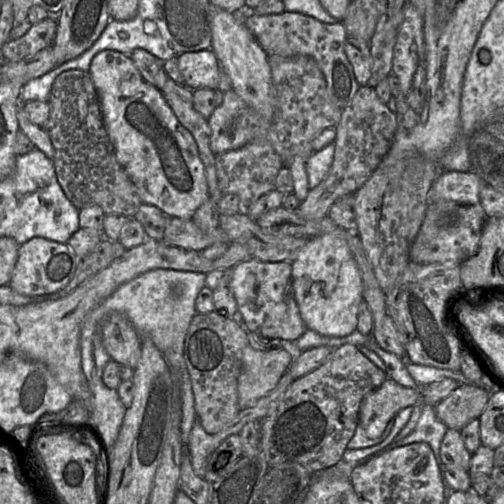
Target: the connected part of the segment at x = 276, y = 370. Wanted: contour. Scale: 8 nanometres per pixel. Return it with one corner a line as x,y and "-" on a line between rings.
249,344
242,352
242,370
238,378
240,410
252,406
274,389
293,362
293,349
260,351

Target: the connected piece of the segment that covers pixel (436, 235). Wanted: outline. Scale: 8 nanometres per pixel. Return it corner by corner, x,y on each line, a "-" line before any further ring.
474,171
443,172
435,180
428,192
424,221
410,249
410,261
461,264
478,252
482,231
488,220
480,200
480,190
484,184

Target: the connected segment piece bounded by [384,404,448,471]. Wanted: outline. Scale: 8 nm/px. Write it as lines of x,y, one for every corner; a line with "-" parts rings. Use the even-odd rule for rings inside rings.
424,404
415,429
405,438
390,443
384,450
415,442
426,442
430,445
437,464
441,471
443,471
445,464
440,457
440,445
447,429
446,425
437,418
435,407

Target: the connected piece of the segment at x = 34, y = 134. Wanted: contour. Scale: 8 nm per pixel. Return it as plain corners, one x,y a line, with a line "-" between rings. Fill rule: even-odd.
72,69
61,73
54,81
49,98
50,115
43,127
32,124
26,116
24,104
19,100
16,116
19,130
34,144
35,148
43,152
52,160
57,180
67,199
78,209
97,205
106,215
120,214
133,218
142,201
136,186
119,164
113,145
105,129
98,95
88,72

